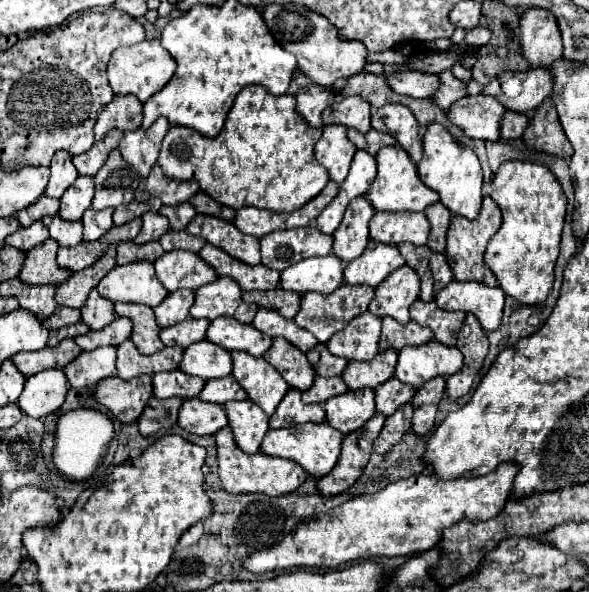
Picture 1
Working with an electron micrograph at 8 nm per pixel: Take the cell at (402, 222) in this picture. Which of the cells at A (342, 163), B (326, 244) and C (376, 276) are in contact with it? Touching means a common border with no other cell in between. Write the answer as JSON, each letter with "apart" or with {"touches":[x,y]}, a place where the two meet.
{"A":"apart","B":"apart","C":{"touches":[382,242]}}

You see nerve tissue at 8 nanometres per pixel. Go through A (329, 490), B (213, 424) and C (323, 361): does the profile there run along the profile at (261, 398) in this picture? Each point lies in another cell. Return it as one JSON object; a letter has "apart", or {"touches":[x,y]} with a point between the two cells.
{"A":"apart","B":"apart","C":"apart"}

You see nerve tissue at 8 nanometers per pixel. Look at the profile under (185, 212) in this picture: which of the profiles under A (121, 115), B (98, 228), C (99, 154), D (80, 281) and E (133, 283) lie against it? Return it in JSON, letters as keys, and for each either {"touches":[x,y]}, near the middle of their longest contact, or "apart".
{"A":"apart","B":"apart","C":"apart","D":"apart","E":"apart"}

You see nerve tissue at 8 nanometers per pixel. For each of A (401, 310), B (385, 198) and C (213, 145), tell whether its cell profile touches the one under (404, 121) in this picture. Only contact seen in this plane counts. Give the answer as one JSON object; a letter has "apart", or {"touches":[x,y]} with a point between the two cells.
{"A":"apart","B":{"touches":[407,154]},"C":"apart"}

